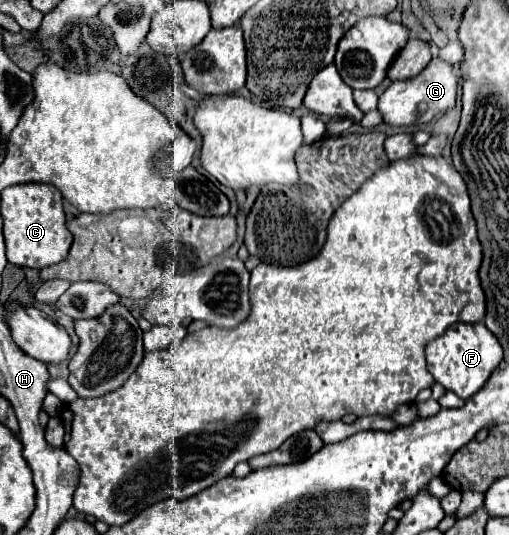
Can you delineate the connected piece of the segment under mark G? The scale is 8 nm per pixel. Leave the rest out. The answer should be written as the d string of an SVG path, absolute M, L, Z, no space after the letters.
M434 57L428 63L428 67L422 73L418 73L414 79L392 83L380 95L378 111L382 113L384 123L394 125L394 127L428 123L434 115L446 113L454 107L454 103L456 103L456 85L458 85L458 73L454 71L454 67Z

